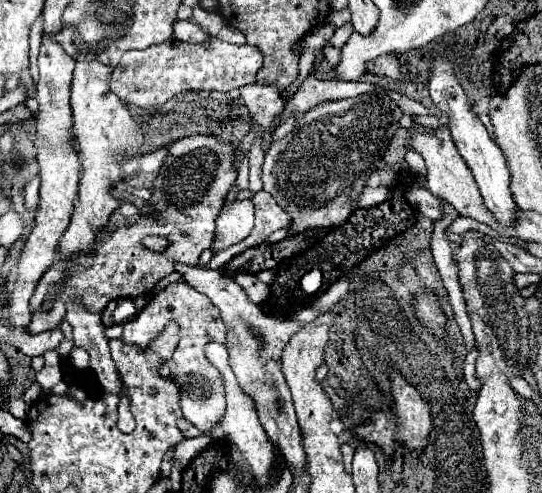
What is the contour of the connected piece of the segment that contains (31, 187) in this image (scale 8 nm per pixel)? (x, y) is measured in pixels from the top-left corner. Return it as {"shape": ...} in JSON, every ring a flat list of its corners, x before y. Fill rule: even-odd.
{"shape":[[33,176,25,186,25,206,33,210,37,208,37,204,39,204,39,176]]}

